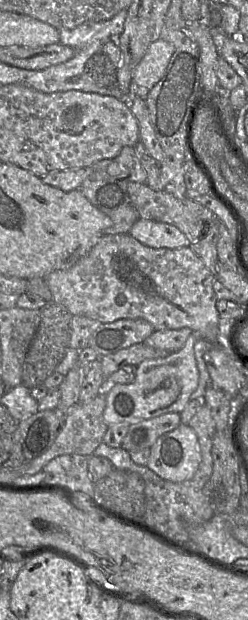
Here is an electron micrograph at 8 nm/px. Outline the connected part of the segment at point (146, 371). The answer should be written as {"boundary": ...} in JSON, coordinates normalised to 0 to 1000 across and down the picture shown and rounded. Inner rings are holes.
{"boundary":[[[774,535],[742,558],[665,576],[593,579],[544,597],[544,611],[524,619],[431,621],[419,627],[427,656],[415,677],[435,685],[540,684],[645,669],[730,666],[798,621],[802,600],[782,573],[782,558],[806,540]]]}

